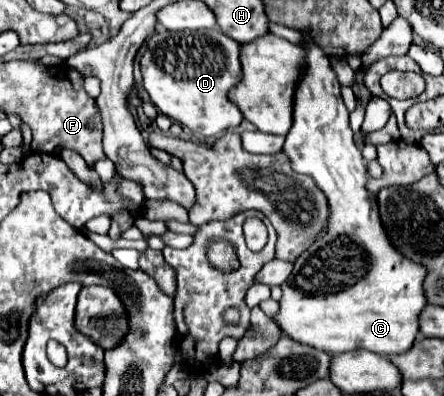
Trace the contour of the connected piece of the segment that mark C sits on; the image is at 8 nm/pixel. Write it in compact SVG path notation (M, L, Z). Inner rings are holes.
M303 29L301 37L303 41L299 43L299 47L305 49L305 63L293 93L293 125L287 133L283 153L289 157L295 173L305 173L315 179L317 187L329 199L331 213L329 233L299 255L293 267L295 273L291 273L287 281L281 285L281 307L273 319L279 325L279 329L293 341L311 345L331 355L347 353L353 349L367 349L379 355L405 353L415 343L415 337L419 333L417 317L427 303L423 295L425 269L413 263L411 259L405 259L391 247L379 221L377 199L365 191L367 167L359 147L353 141L353 131L349 127L349 111L341 97L341 83L333 67L329 65L327 55L311 37L311 29Z

